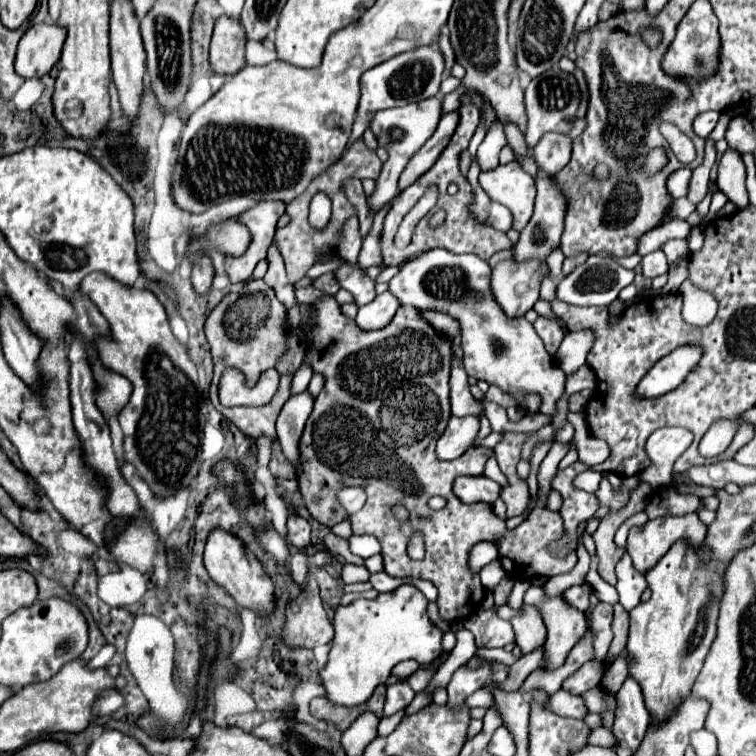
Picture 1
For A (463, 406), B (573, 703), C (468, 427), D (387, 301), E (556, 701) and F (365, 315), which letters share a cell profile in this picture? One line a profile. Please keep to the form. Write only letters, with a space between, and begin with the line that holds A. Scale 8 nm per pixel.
A
B E
C
D F

